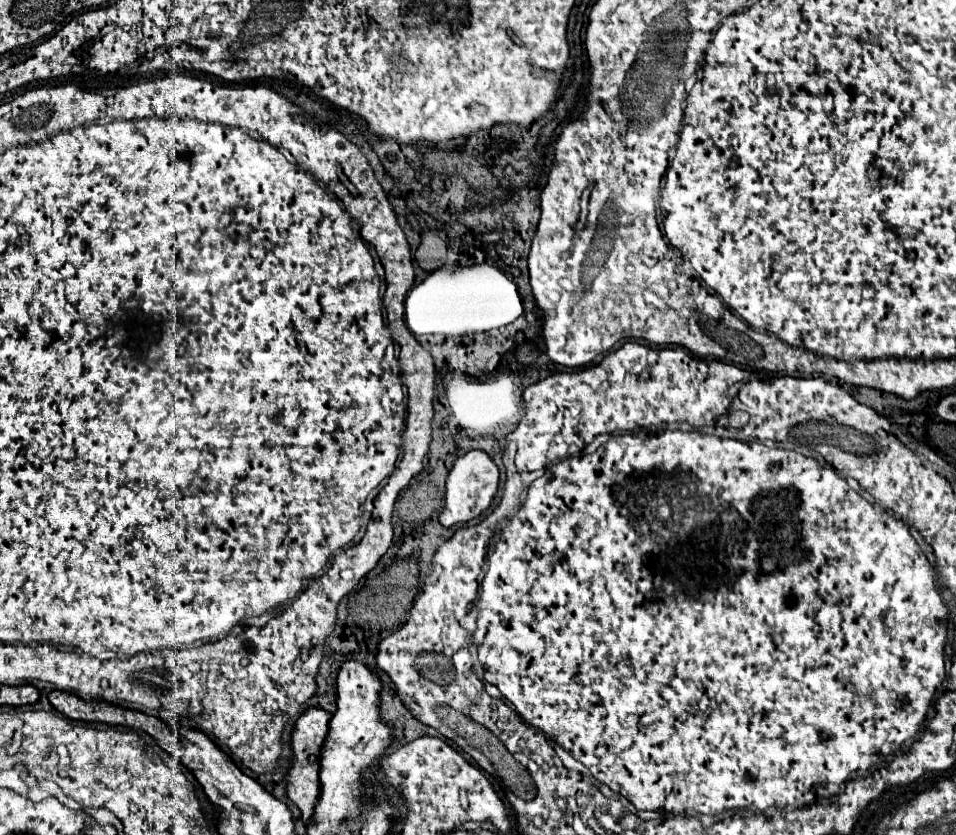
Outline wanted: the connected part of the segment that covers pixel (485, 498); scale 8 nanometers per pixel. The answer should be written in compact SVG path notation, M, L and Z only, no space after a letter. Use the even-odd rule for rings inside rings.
M471 450L465 456L461 456L447 478L447 492L445 492L445 508L439 514L439 522L445 528L451 528L455 524L463 524L469 522L473 518L477 518L481 512L485 512L499 488L499 468L497 464L491 460L489 454L481 452L481 450Z

